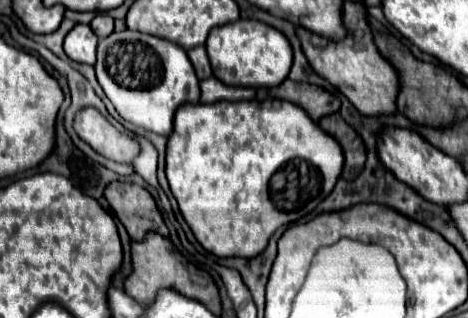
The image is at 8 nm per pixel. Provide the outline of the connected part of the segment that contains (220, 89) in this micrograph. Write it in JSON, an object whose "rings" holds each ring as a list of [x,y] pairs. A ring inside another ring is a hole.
{"rings":[[[203,79],[201,81],[201,103],[215,103],[215,101],[241,101],[241,99],[253,99],[255,89],[243,89],[243,87],[231,87],[221,83],[219,79]]]}

